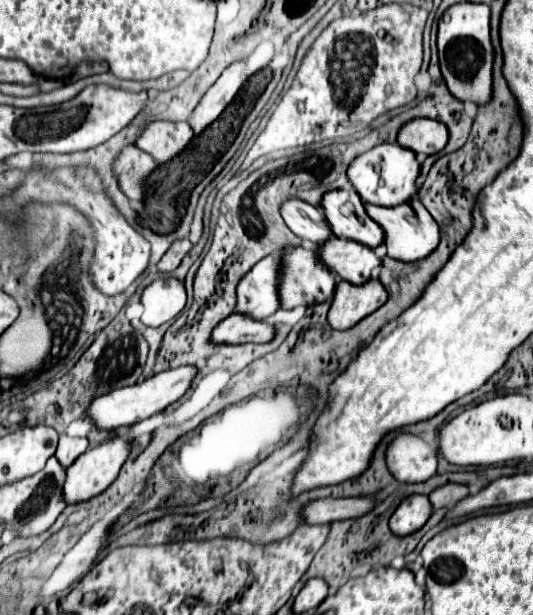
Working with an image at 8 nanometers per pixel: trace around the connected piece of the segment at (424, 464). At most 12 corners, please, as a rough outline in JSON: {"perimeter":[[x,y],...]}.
{"perimeter":[[412,434],[388,446],[398,482],[426,482],[438,470],[434,448]]}

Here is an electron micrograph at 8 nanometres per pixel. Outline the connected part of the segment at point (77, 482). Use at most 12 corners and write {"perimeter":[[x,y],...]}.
{"perimeter":[[106,440],[66,468],[62,500],[86,502],[116,480],[130,444]]}

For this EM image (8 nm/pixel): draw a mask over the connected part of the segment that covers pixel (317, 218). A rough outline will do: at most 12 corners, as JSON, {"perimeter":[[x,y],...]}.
{"perimeter":[[286,200],[280,212],[296,236],[322,248],[334,232],[324,210]]}

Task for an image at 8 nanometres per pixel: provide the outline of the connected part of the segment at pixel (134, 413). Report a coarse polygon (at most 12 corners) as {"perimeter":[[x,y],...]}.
{"perimeter":[[194,368],[164,370],[94,398],[84,418],[112,432],[166,410]]}

